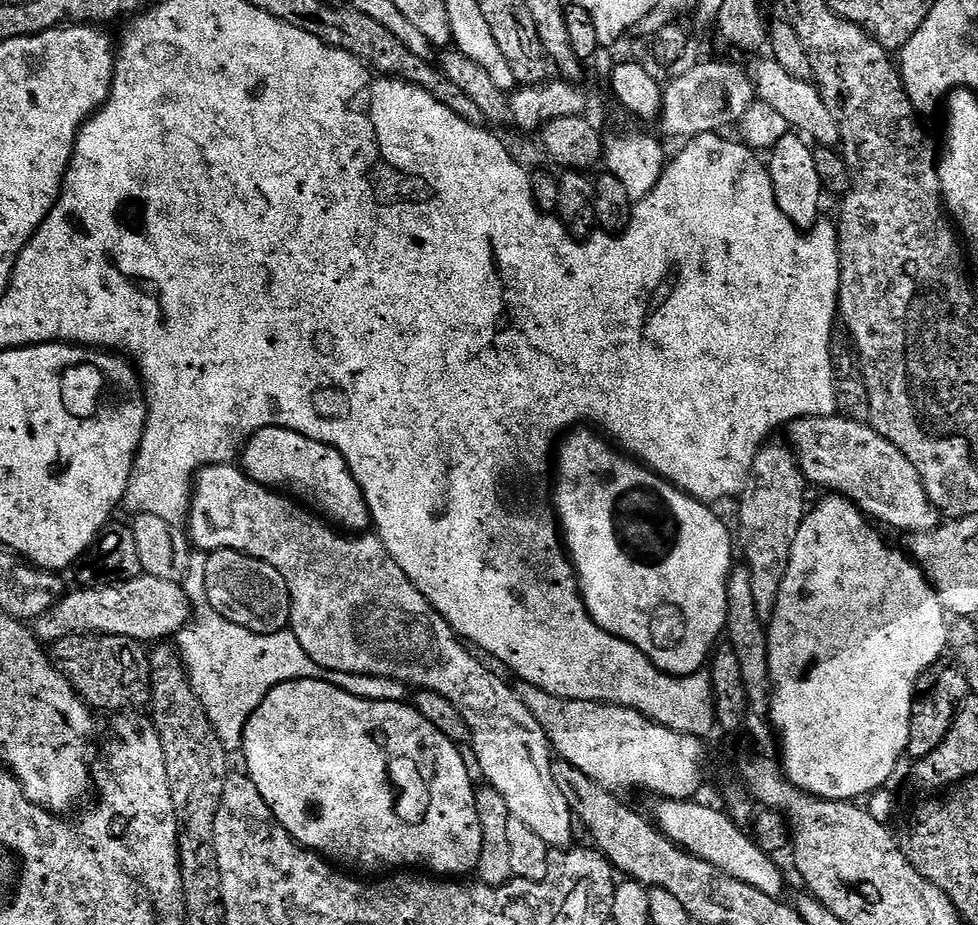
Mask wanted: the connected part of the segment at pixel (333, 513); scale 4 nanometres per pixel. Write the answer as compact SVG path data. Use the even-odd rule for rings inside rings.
M260 428L253 432L243 445L242 460L243 456L242 470L254 482L291 494L297 501L303 502L309 509L319 513L325 521L339 526L345 533L360 534L367 529L364 527L372 524L372 515L368 513L368 506L364 502L364 491L358 486L348 460L342 458L337 448L331 448L330 445L318 442L314 438L306 438L289 428Z

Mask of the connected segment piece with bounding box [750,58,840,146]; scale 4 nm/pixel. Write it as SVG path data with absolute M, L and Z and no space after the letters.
M766 58L758 61L754 66L751 65L750 75L756 86L759 103L769 112L782 114L782 118L786 118L789 129L803 134L809 141L820 146L839 145L840 131L834 118L830 118L830 110L826 110L826 102L820 96L820 89L815 83L792 78L773 58Z

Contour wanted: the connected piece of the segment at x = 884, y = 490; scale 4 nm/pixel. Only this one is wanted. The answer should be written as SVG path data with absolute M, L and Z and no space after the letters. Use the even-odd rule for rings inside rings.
M843 414L814 416L793 420L790 431L792 431L791 447L798 450L799 466L809 485L817 484L820 488L828 488L824 490L829 493L843 494L852 503L857 504L861 512L873 521L881 525L889 524L892 528L901 528L902 531L908 532L907 534L932 532L940 527L942 517L930 502L918 470L914 470L912 463L890 441L873 430L871 423L861 422L859 419L849 418Z

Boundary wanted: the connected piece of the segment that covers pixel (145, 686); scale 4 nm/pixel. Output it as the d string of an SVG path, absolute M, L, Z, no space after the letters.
M85 634L83 636L68 636L65 640L57 640L51 645L50 656L55 667L67 676L72 687L84 699L84 703L93 709L120 708L116 710L140 710L149 703L152 695L151 662L145 645L139 640L122 638L121 636L97 636Z

